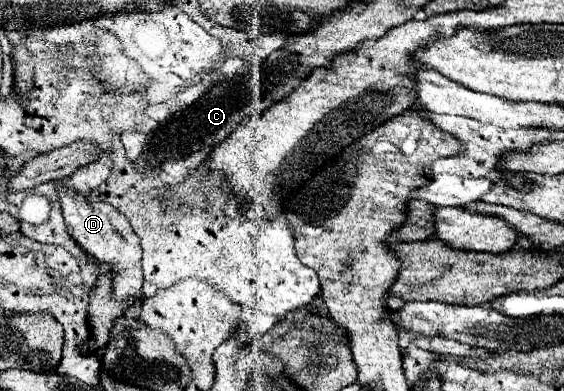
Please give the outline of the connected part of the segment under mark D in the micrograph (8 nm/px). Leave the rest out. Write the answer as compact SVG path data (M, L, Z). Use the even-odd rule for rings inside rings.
M62 183L62 187L58 187L58 197L60 197L64 221L68 225L68 233L72 235L72 239L88 255L92 255L94 259L100 259L100 263L106 263L114 271L116 299L134 297L140 301L144 297L142 295L142 267L140 267L142 249L140 249L140 239L132 231L128 219L108 203L102 203L102 201L90 203L70 183Z

